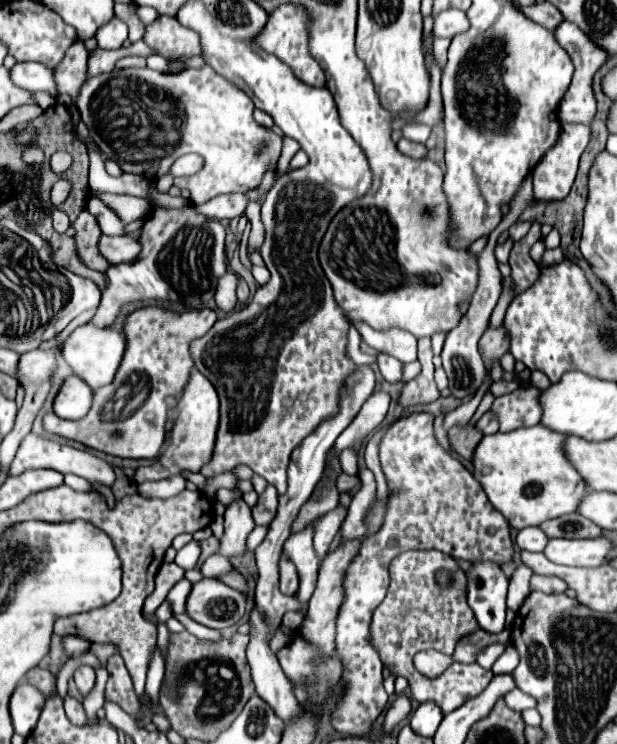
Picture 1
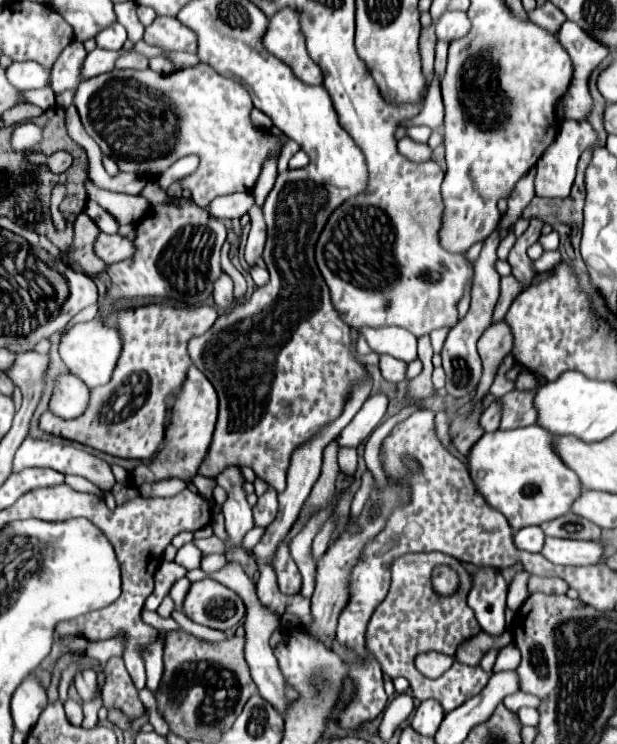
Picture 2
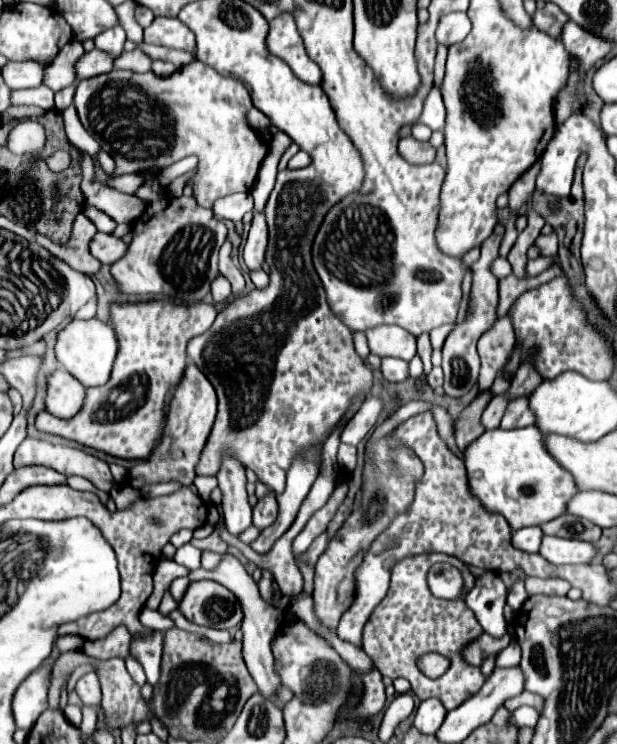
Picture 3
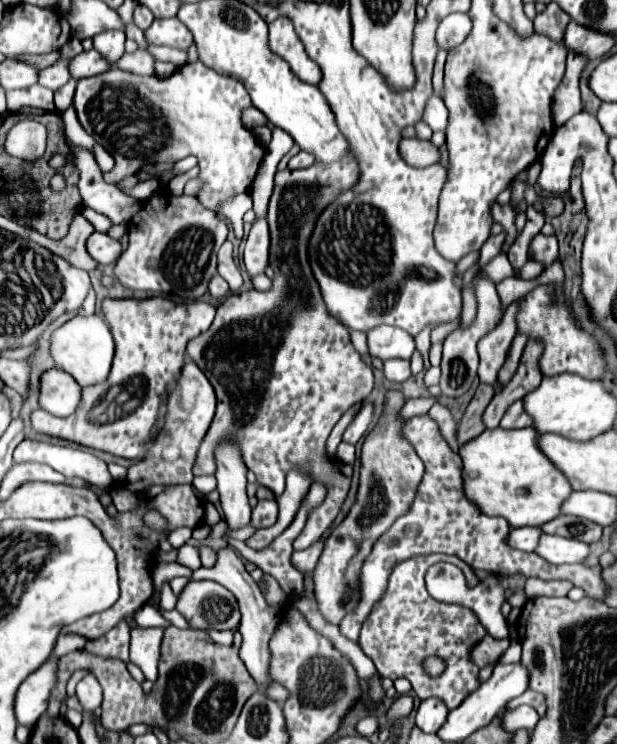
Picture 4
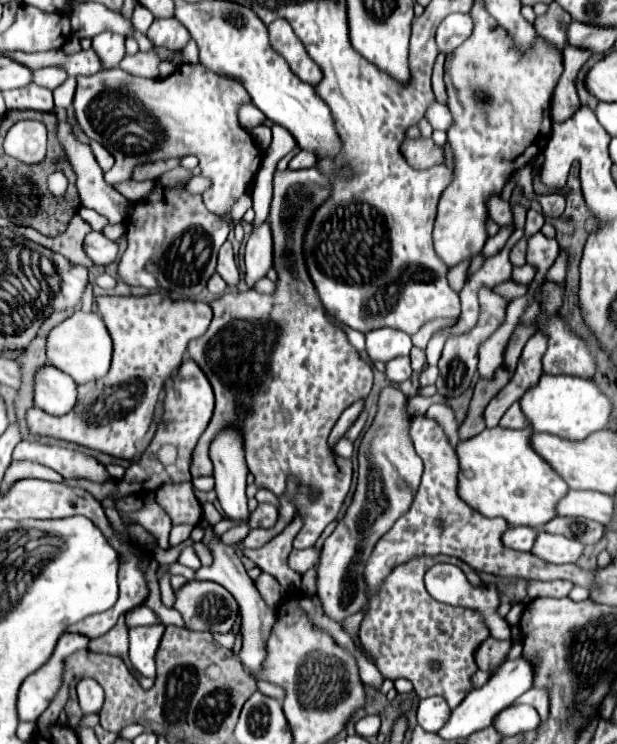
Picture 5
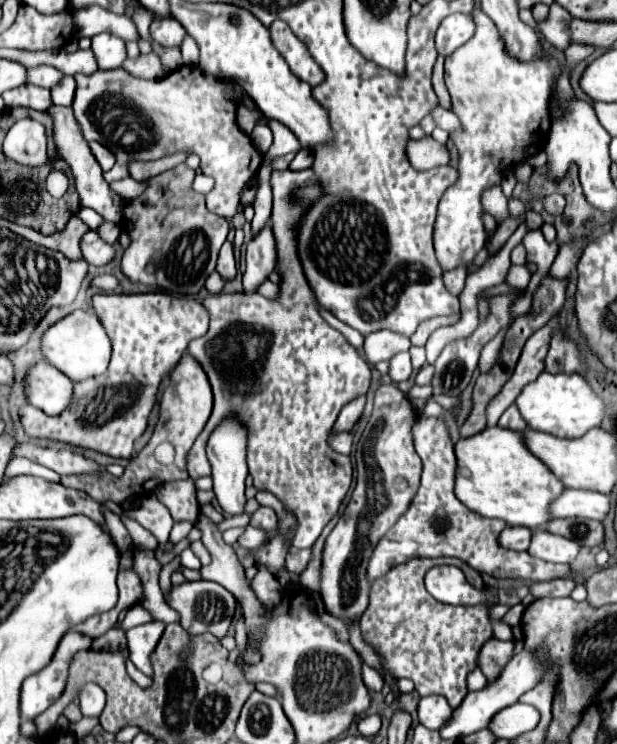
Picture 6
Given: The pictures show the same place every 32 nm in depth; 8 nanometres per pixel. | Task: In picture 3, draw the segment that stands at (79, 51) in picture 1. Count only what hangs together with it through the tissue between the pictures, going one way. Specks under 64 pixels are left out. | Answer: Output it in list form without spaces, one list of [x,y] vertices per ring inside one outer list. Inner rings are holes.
[[[72,40],[70,44],[66,44],[62,48],[62,52],[58,52],[56,60],[46,68],[46,80],[42,80],[44,86],[52,88],[54,92],[62,90],[64,86],[76,82],[76,74],[74,74],[74,64],[76,60],[84,54],[82,42]]]

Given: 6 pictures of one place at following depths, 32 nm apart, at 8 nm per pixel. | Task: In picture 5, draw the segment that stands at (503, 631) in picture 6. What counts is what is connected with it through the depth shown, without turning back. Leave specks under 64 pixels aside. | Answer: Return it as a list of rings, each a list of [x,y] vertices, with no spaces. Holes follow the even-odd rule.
[[[434,564],[428,572],[426,572],[426,590],[430,592],[430,596],[434,596],[436,600],[444,602],[444,604],[456,604],[456,606],[468,606],[474,610],[480,610],[486,618],[486,624],[490,628],[490,634],[498,640],[510,640],[510,626],[506,624],[504,618],[500,618],[496,614],[496,608],[500,604],[500,594],[496,590],[494,584],[482,584],[478,588],[470,586],[470,582],[466,580],[464,572],[458,570],[456,566],[450,564]]]

